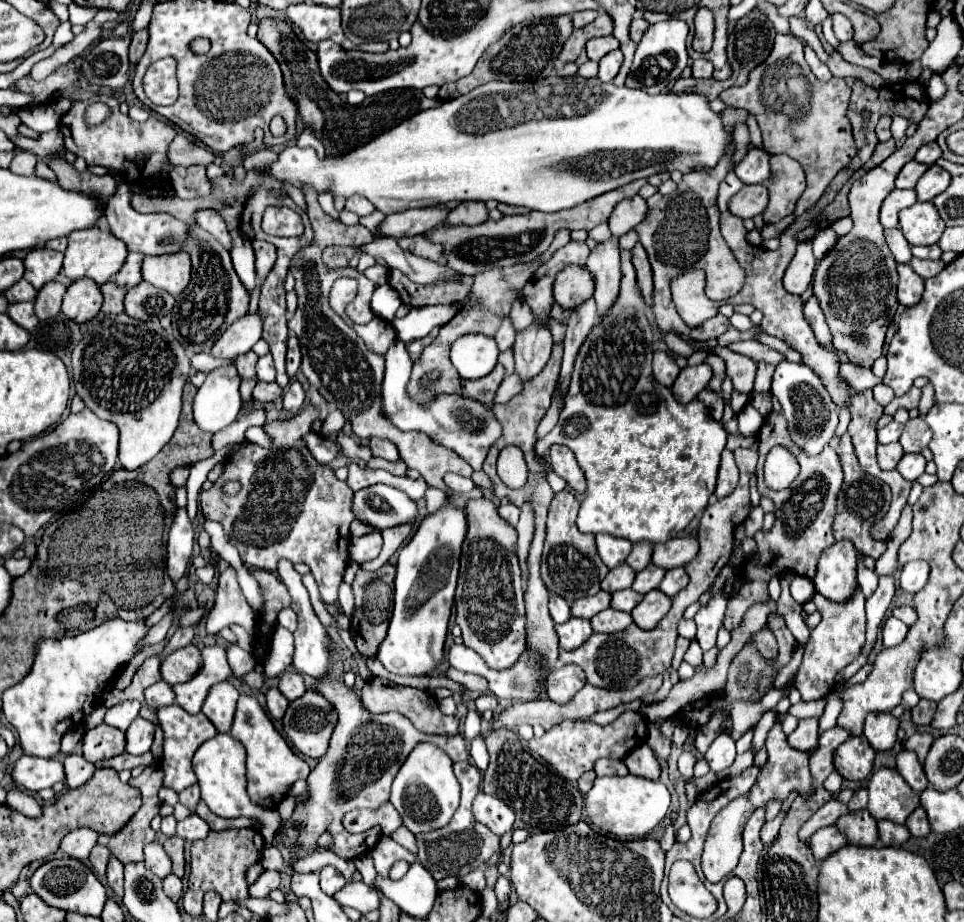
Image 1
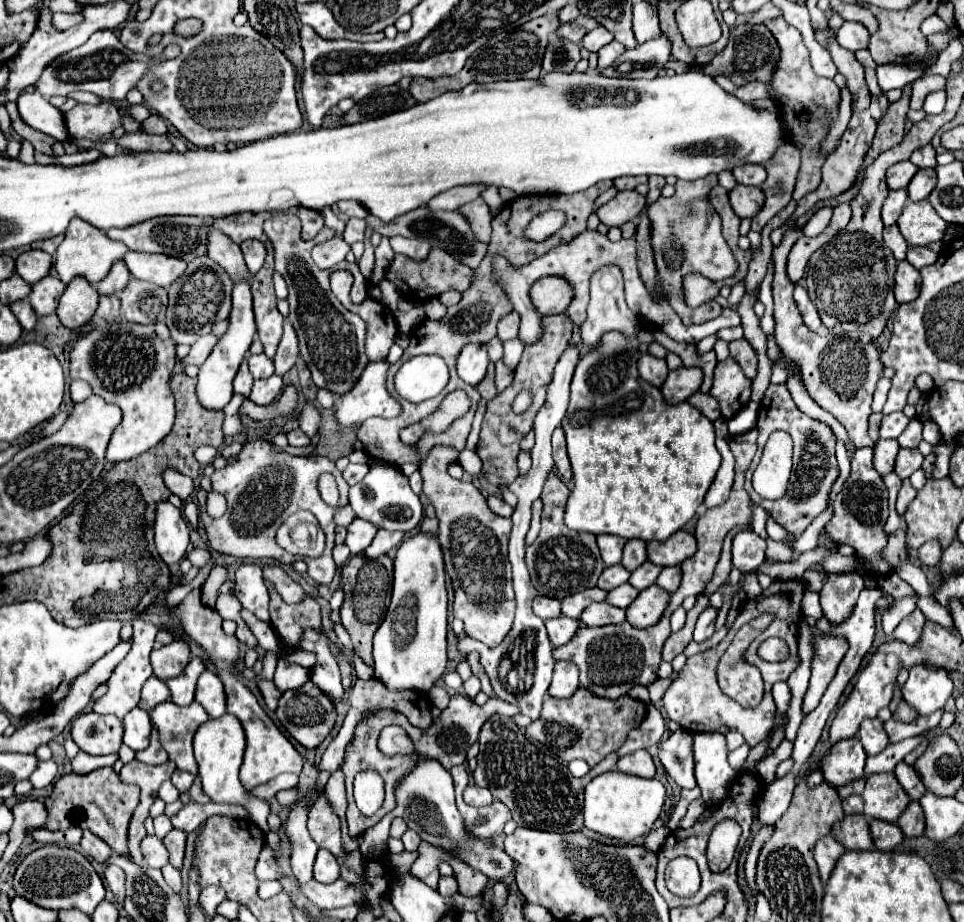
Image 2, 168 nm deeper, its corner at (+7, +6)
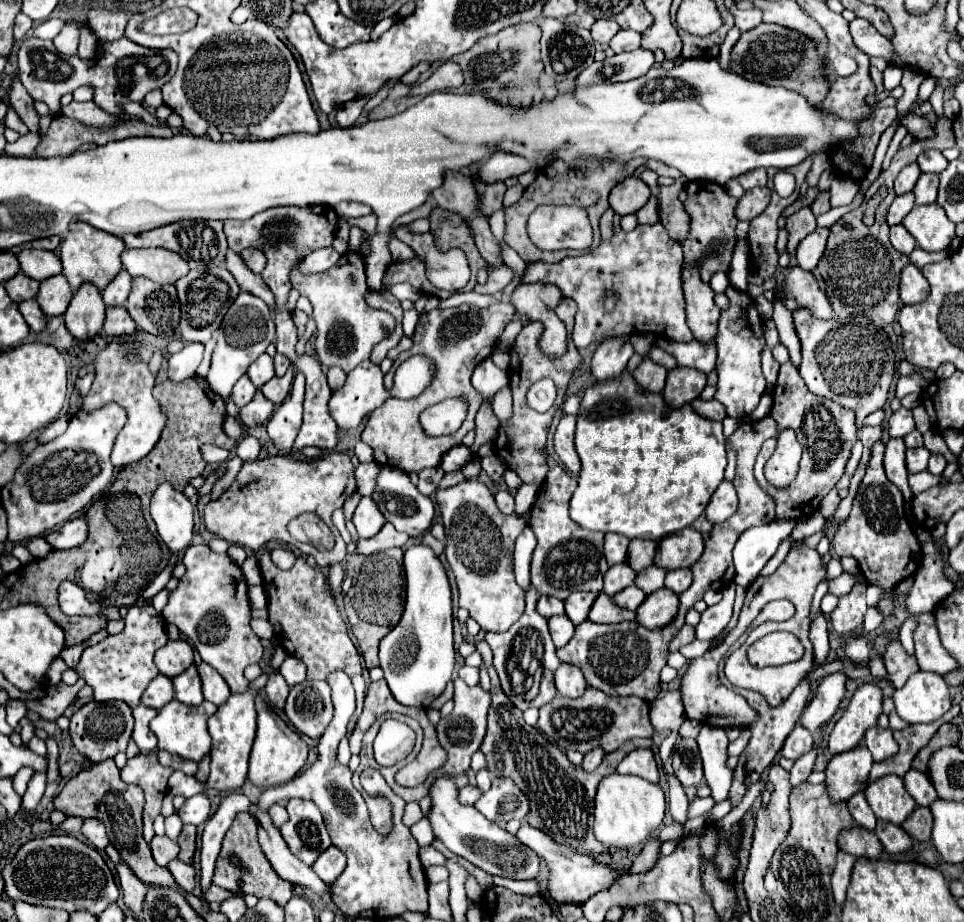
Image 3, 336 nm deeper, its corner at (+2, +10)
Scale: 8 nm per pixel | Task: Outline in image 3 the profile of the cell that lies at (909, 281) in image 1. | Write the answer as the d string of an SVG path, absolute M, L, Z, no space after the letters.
M908 264L900 276L900 300L904 304L918 304L928 296L928 280L914 264Z

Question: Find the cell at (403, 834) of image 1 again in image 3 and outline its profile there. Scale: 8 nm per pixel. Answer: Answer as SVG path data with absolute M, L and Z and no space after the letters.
M410 802L410 804L406 804L406 808L404 808L404 816L402 816L402 822L410 828L412 824L416 824L420 818L422 818L424 814L422 814L422 810L420 810L420 806L416 804L416 802Z

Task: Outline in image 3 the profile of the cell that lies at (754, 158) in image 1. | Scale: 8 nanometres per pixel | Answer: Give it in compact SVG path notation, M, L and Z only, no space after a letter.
M764 168L750 170L750 172L742 174L738 180L740 180L740 184L742 184L744 190L756 188L756 186L766 186L766 170L764 170Z

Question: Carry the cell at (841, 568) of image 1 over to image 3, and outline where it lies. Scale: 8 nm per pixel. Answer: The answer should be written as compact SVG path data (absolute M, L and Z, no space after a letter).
M854 584L854 588L848 594L840 596L836 610L830 614L830 622L838 634L848 636L862 626L866 614L866 600L864 600L866 586L868 584Z

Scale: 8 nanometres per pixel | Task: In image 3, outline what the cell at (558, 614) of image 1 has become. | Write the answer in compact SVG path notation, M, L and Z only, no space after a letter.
M540 596L536 610L538 610L538 614L542 614L544 618L550 618L550 616L556 616L556 614L564 614L564 602L558 600L558 598Z

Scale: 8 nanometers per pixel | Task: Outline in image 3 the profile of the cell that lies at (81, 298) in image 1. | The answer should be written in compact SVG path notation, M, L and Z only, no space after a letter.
M84 282L74 292L68 310L64 312L68 332L78 340L94 338L104 324L104 302L100 290Z

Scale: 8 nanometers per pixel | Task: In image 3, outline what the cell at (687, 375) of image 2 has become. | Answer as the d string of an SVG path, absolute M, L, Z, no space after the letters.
M678 366L668 372L668 380L666 380L666 388L662 396L670 408L682 408L690 404L692 400L696 400L700 392L704 390L704 386L706 386L704 372Z

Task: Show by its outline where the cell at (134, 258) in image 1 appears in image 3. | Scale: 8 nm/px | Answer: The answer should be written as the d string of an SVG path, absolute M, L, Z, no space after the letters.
M122 268L118 272L118 276L112 280L112 284L108 284L102 290L102 298L108 306L120 306L126 302L128 292L130 292L130 284L132 284L132 276L128 274L126 268Z

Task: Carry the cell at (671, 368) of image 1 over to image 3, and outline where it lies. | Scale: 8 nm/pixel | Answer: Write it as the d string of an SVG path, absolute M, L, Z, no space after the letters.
M644 358L640 362L640 366L634 370L636 382L648 392L662 392L664 382L666 382L666 374L668 374L668 370L660 364L652 362L650 358Z

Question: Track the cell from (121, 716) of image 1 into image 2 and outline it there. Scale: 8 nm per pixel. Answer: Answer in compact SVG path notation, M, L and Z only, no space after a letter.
M141 618L133 620L133 646L131 646L129 654L115 666L111 678L107 680L107 694L95 700L93 710L97 714L115 714L117 718L123 718L129 710L133 710L139 704L139 692L141 692L145 680L153 674L151 664L149 664L149 654L153 650L157 630L159 628L153 622L147 622Z

